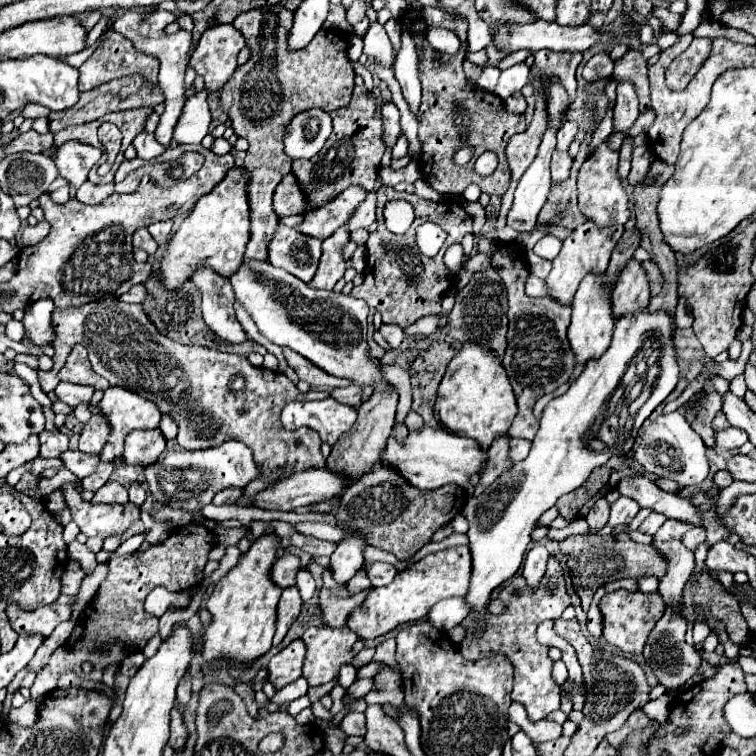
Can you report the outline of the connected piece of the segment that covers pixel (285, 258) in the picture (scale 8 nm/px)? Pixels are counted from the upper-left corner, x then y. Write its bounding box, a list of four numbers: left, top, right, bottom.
[268,223,322,283]

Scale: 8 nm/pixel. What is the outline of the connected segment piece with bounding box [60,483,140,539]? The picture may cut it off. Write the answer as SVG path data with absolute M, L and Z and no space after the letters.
M66 483L60 487L60 491L72 511L72 519L88 537L106 539L110 535L122 535L132 521L140 519L140 509L132 503L98 505L84 501L76 483Z

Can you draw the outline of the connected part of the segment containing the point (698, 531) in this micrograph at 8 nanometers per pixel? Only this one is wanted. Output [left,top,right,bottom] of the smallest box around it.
[682,527,706,551]

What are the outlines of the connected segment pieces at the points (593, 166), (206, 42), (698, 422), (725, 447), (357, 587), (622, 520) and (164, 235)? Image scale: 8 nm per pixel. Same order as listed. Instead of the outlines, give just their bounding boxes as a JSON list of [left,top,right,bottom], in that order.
[[578,141,630,227],[190,25,244,93],[684,387,720,447],[714,427,748,451],[348,569,370,594],[608,497,640,527],[148,221,172,245]]

